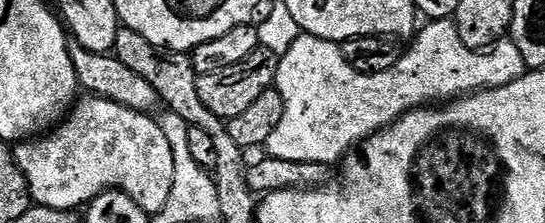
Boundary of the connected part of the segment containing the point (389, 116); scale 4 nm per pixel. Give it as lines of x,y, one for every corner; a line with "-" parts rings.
453,18
431,19
425,25
427,27
423,31
421,28
413,36
409,44
411,47
407,51
405,48
399,54
396,65
387,71
352,69
352,65
344,61
339,44
329,43
315,35
299,34
298,39
292,41
292,49
288,49
288,53
284,53
278,61
274,87
282,98
282,116
280,125
276,125
276,129
272,129
272,137
268,137
265,154
280,161
337,164
377,131
383,131
417,107
434,105
439,101
453,101
463,95
473,95
476,91
492,87
503,87
519,79
528,70
524,57
520,57
520,49
516,49
514,40
509,37
501,39
489,51
473,51
464,45
464,41
460,41
460,33

